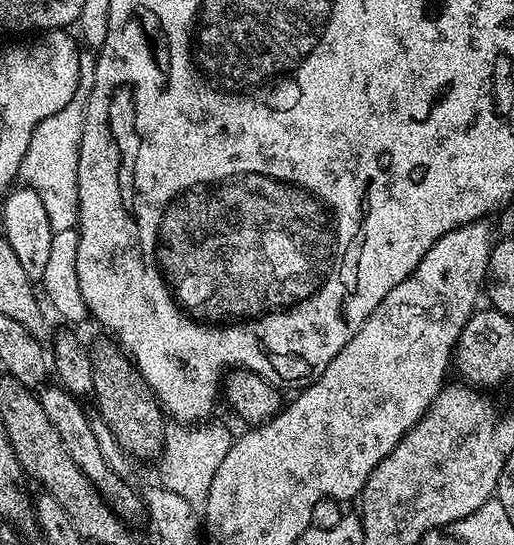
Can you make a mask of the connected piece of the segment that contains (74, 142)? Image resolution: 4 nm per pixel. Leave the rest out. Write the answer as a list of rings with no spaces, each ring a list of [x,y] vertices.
[[[92,51],[80,52],[80,79],[76,83],[76,91],[72,91],[72,99],[56,115],[48,115],[32,131],[32,139],[28,143],[28,151],[24,151],[24,159],[20,163],[17,180],[25,188],[36,191],[40,195],[40,203],[44,203],[44,212],[48,214],[48,223],[54,233],[68,231],[78,224],[78,164],[80,163],[80,143],[84,131],[84,115],[88,95],[92,91],[92,83],[96,77],[97,54]]]

